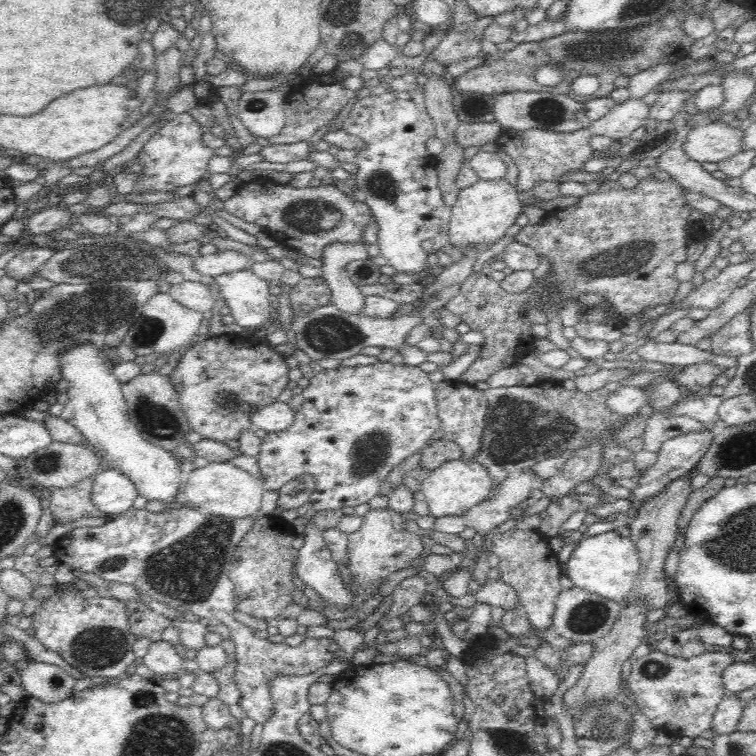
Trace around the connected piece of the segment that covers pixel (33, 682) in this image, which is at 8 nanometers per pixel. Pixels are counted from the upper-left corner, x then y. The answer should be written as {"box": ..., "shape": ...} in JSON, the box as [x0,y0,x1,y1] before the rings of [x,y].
{"box":[19,660,76,702],"shape":[[[29,660],[19,669],[20,689],[24,697],[38,698],[44,702],[58,702],[73,694],[76,679],[60,667],[48,662]]]}

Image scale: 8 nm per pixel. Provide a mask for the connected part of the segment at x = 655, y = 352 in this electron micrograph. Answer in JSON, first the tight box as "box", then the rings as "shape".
{"box":[636,339,736,368],"shape":[[[657,339],[650,340],[636,350],[642,359],[648,362],[660,362],[660,364],[678,366],[692,366],[698,362],[713,362],[720,368],[732,368],[736,366],[736,359],[731,356],[718,356],[710,350],[703,351],[695,345],[674,343],[661,343]]]}

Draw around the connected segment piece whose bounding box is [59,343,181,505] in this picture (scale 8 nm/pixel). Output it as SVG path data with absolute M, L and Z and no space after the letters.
M82 343L60 354L59 366L61 366L63 378L71 384L70 391L67 393L69 400L60 413L61 418L72 423L82 433L82 437L88 441L90 448L93 448L98 456L108 462L110 469L125 475L133 483L140 497L148 502L166 503L166 505L176 503L175 499L180 493L181 484L180 465L171 452L147 442L140 435L129 418L126 401L124 401L120 390L120 381L111 371L112 365L100 358L92 343Z

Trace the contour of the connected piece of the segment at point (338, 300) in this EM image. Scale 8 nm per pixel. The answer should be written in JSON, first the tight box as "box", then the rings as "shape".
{"box":[323,243,370,316],"shape":[[[332,243],[323,250],[323,277],[331,288],[334,308],[352,316],[362,316],[367,296],[349,277],[346,265],[354,260],[370,259],[366,245],[360,243]]]}

